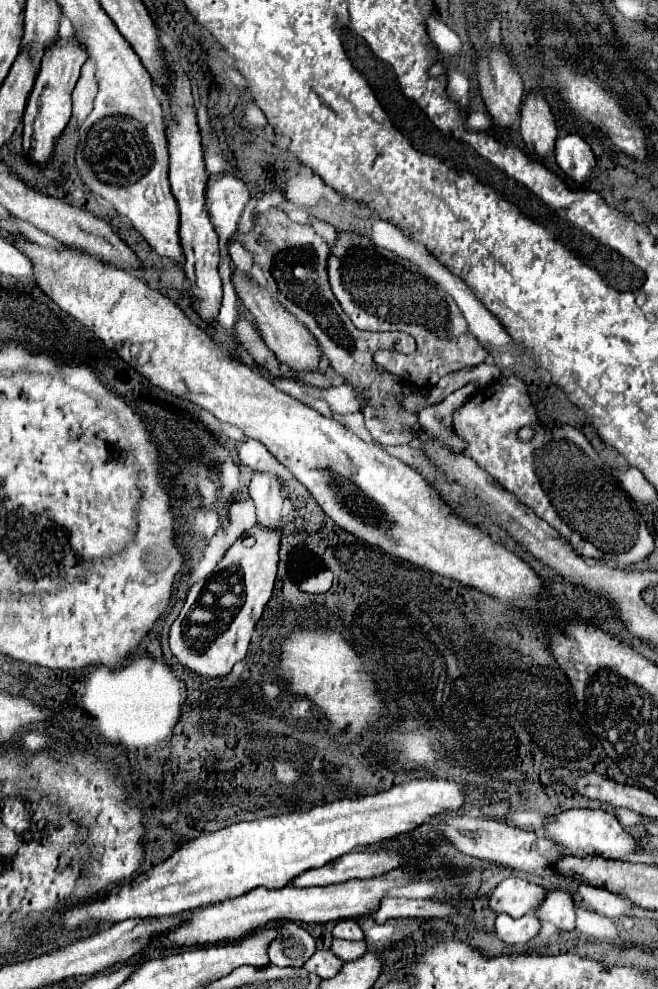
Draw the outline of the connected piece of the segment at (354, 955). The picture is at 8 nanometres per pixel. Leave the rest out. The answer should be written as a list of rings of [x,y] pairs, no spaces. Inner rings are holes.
[[[333,939],[331,951],[333,951],[341,961],[353,961],[353,959],[359,959],[359,957],[367,951],[367,945],[365,945],[365,941]]]

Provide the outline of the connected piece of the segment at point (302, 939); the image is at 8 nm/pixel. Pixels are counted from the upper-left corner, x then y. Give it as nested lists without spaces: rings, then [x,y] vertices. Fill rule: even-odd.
[[[283,921],[275,925],[277,937],[269,945],[269,961],[277,967],[301,967],[315,953],[315,939],[297,923]]]

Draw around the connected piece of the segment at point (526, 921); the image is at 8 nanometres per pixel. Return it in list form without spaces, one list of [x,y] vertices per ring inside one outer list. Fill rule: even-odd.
[[[499,913],[495,921],[495,931],[499,939],[503,939],[505,943],[527,943],[539,933],[539,929],[541,929],[541,921],[535,917],[535,913],[527,913],[519,919]]]

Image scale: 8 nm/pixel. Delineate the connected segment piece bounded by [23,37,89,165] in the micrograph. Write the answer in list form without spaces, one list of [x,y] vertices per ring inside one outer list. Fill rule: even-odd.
[[[57,37],[57,43],[53,43],[53,47],[49,47],[49,51],[45,51],[45,59],[41,61],[41,69],[35,81],[35,87],[31,91],[29,97],[29,105],[25,111],[25,133],[23,133],[23,147],[25,153],[39,165],[45,165],[49,161],[49,157],[53,155],[53,145],[57,141],[57,137],[63,133],[65,125],[69,123],[71,117],[71,93],[73,87],[79,79],[81,67],[87,61],[87,51],[85,47],[81,47],[81,43],[77,43],[77,37],[71,37],[69,41],[61,41]]]

